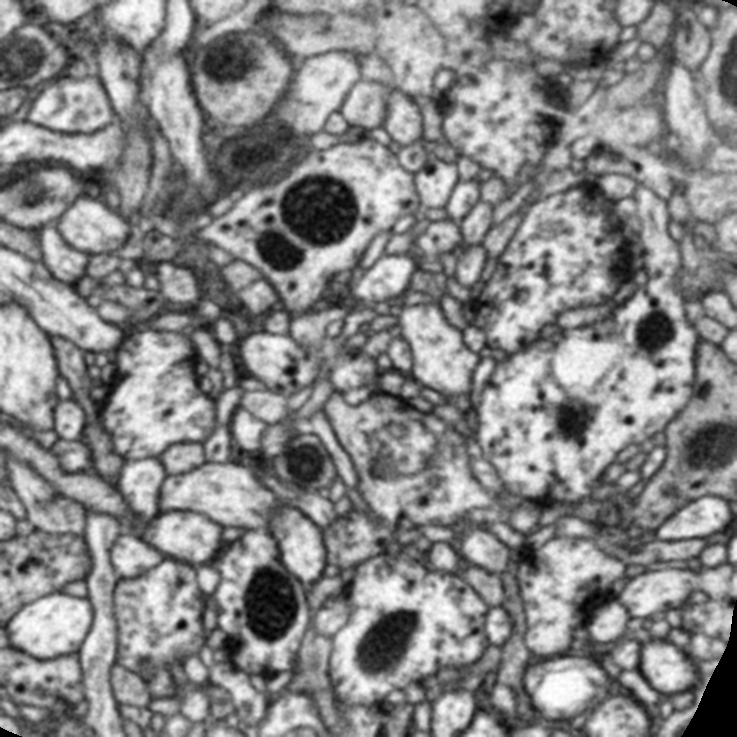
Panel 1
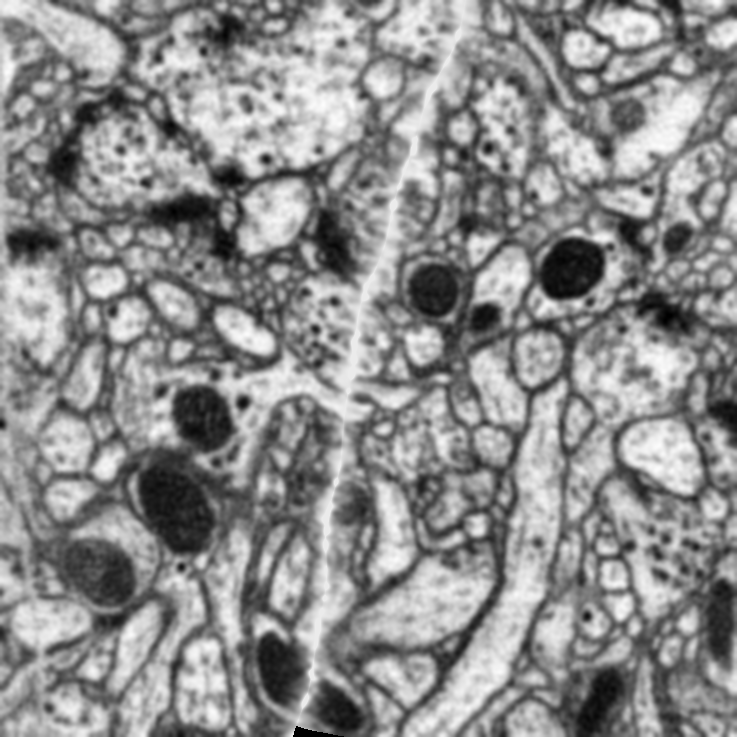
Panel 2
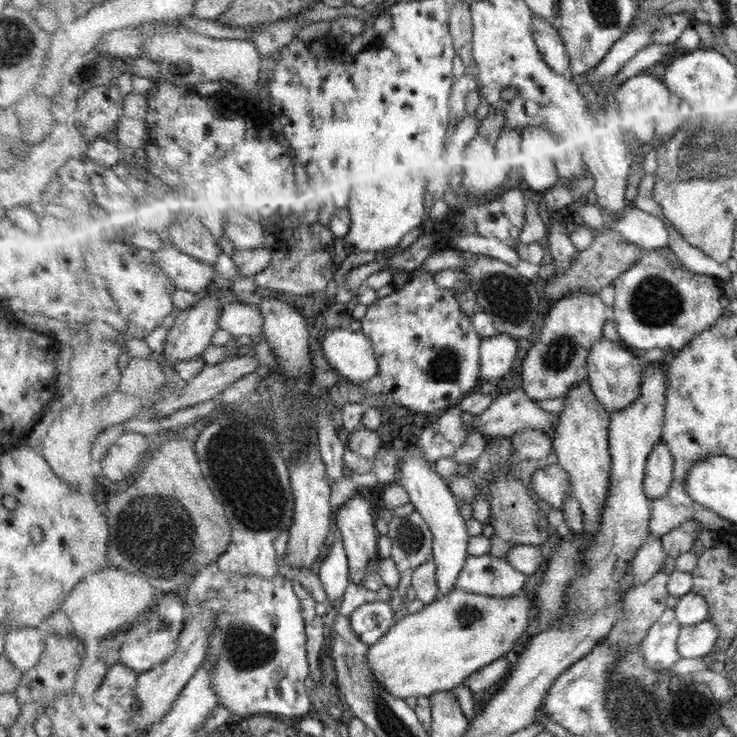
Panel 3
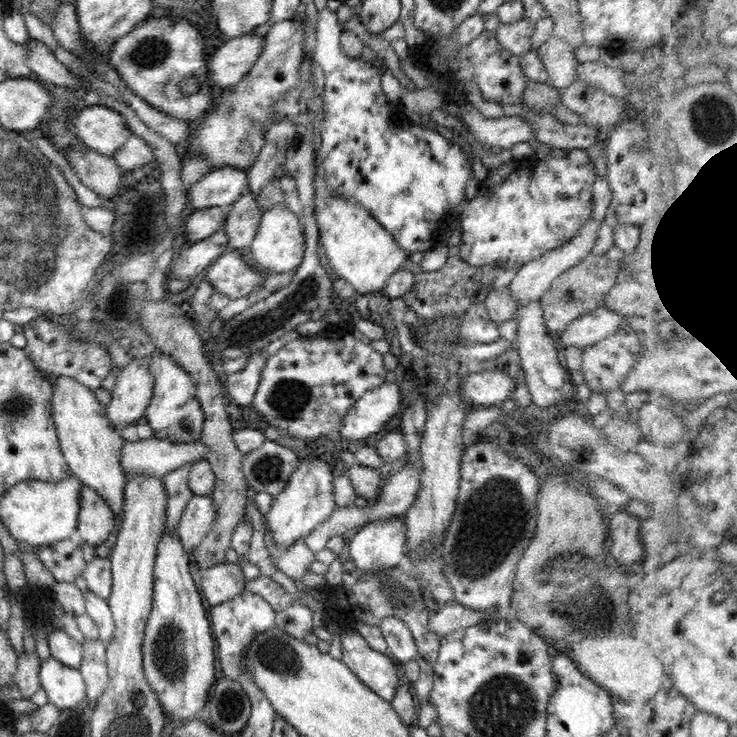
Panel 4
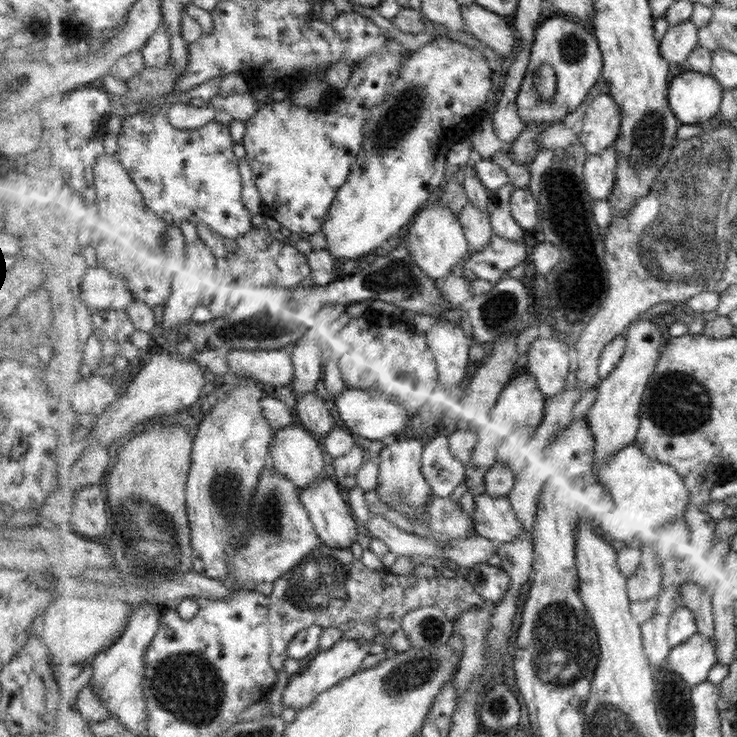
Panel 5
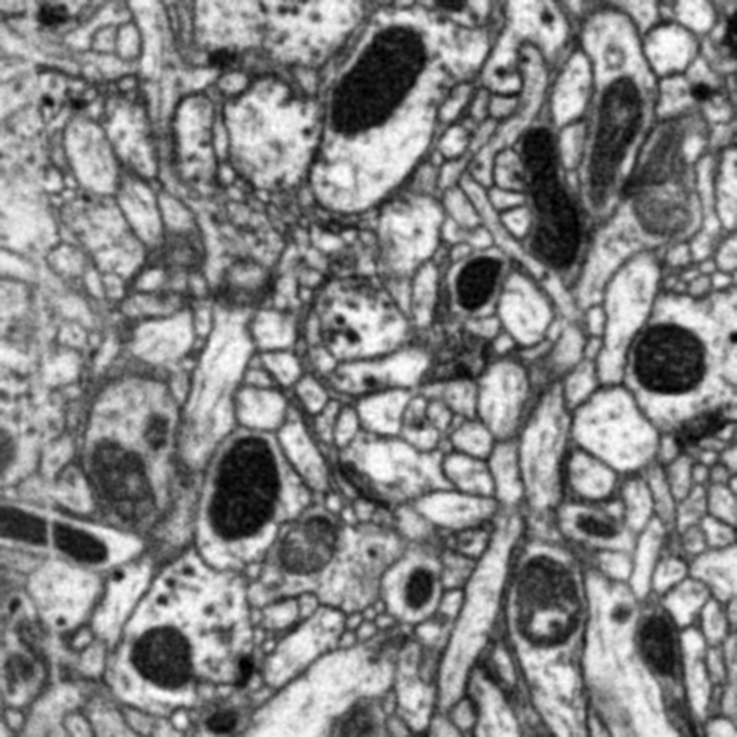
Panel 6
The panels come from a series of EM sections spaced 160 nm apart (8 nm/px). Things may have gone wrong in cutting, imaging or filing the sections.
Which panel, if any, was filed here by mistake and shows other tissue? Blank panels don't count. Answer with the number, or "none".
none

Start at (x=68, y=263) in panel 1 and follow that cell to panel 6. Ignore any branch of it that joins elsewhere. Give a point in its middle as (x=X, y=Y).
(x=322, y=633)

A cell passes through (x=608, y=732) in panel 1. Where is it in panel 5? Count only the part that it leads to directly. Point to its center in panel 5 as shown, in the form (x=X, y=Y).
(x=636, y=72)

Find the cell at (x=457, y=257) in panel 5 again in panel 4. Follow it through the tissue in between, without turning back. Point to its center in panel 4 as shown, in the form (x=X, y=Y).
(x=277, y=247)

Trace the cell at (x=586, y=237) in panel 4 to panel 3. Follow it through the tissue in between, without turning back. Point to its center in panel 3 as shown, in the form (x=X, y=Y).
(x=243, y=234)

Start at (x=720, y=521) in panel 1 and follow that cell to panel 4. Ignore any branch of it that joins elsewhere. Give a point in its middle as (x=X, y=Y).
(x=382, y=7)

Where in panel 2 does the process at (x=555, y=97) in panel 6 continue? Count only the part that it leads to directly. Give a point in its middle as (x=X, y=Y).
(x=583, y=51)

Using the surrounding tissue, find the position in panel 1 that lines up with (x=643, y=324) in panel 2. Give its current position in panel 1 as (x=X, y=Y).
(x=187, y=648)

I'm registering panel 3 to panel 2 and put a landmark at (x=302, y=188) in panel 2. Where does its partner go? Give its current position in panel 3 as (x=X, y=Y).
(x=403, y=192)

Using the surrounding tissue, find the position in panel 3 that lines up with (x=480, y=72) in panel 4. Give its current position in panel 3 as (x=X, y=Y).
(x=288, y=2)

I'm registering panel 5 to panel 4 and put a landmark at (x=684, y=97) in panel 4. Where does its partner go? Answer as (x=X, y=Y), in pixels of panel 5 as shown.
(x=37, y=67)

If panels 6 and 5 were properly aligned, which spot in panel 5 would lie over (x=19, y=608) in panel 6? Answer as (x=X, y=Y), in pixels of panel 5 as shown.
(x=31, y=633)

